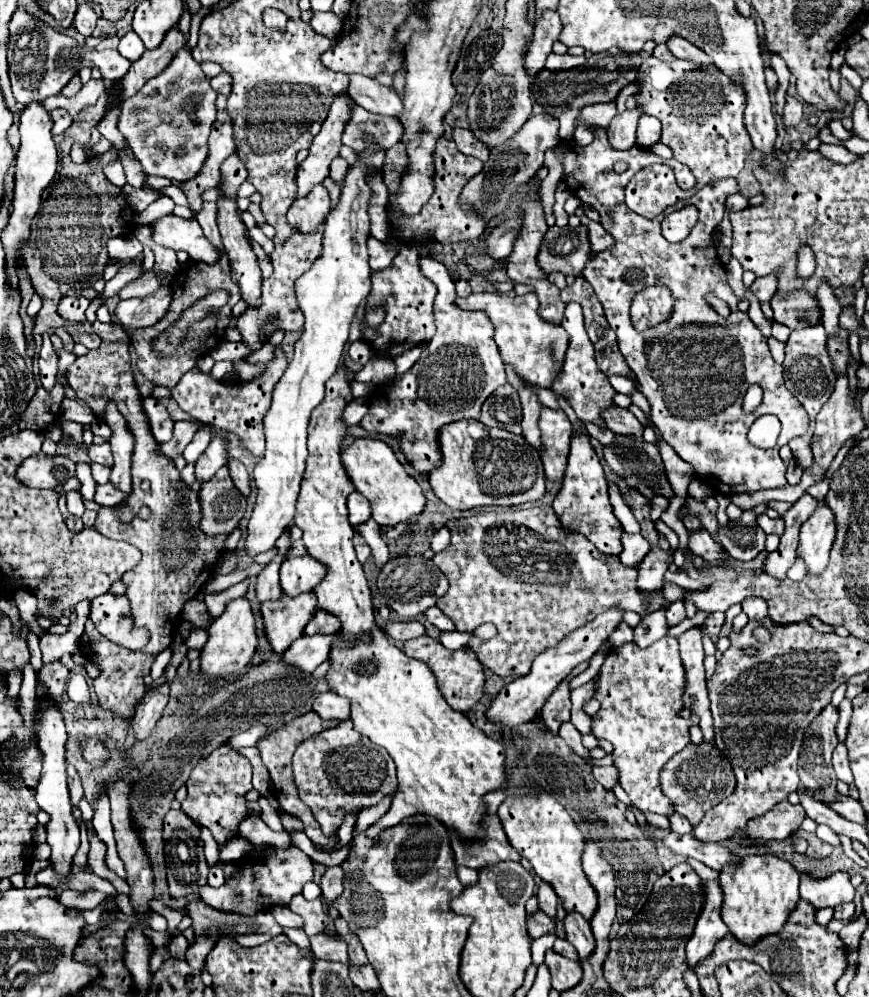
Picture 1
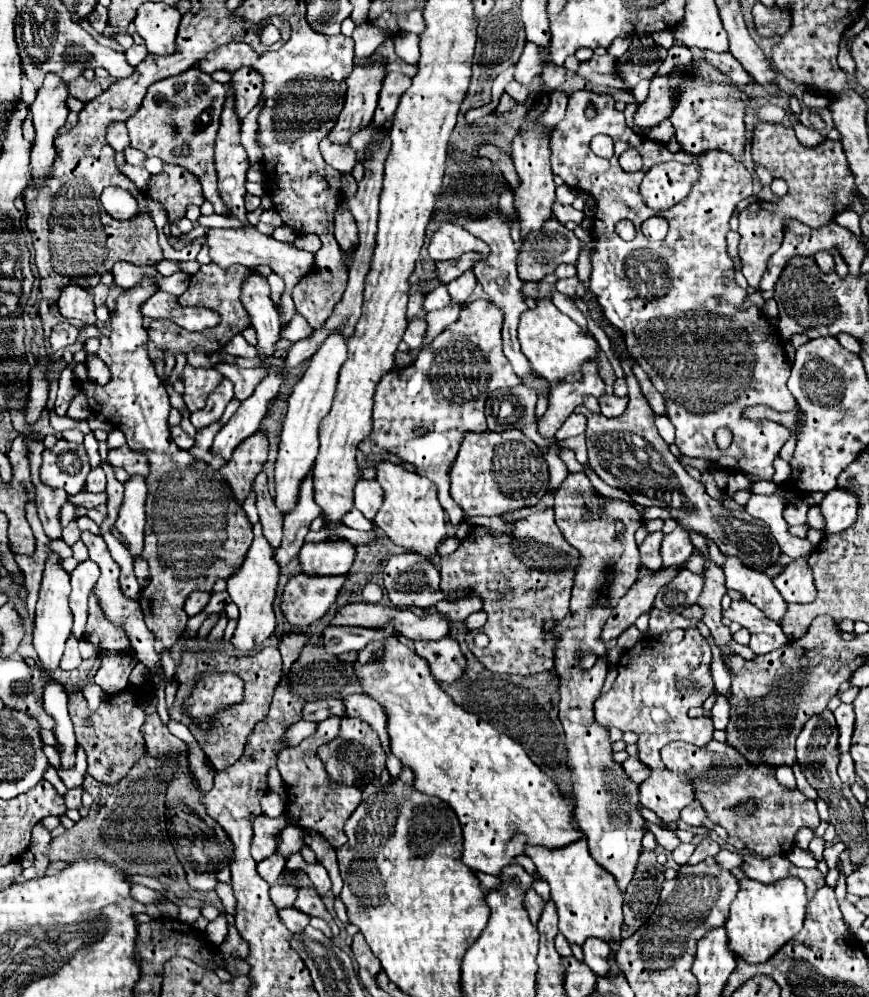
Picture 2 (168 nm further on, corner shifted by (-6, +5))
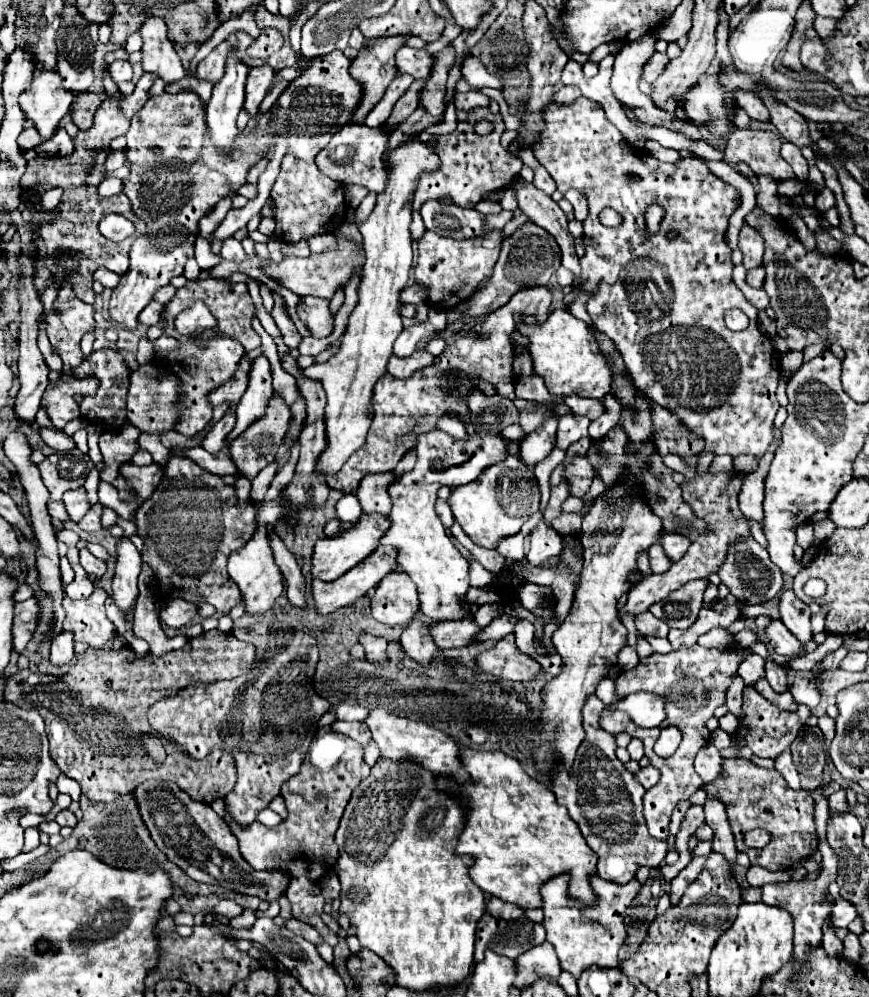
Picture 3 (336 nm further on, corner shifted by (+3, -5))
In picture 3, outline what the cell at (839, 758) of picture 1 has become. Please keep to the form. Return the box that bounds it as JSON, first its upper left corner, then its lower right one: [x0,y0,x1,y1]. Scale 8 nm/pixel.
[829,790,849,814]

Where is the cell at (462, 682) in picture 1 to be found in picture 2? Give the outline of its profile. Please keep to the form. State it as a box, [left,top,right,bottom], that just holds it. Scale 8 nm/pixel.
[414,636,466,684]

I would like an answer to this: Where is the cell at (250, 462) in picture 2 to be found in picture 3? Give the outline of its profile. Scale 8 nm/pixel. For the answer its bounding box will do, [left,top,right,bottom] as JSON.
[229,394,291,478]

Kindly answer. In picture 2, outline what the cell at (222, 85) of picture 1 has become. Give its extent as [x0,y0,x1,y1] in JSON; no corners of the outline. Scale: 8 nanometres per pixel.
[230,66,262,120]

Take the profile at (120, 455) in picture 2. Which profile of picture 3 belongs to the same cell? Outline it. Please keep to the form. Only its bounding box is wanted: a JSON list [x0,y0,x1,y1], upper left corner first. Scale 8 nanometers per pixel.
[119,464,165,500]

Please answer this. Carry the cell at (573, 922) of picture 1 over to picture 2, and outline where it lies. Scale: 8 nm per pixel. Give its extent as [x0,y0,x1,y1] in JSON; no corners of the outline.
[582,938,610,976]

